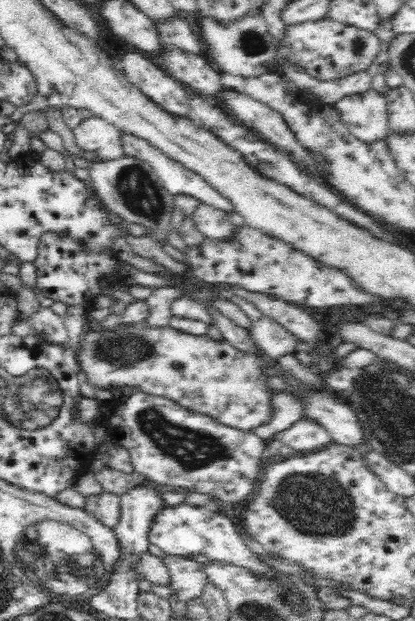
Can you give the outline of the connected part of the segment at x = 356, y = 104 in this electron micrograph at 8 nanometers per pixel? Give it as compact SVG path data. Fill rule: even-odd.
M370 90L359 96L344 98L334 109L360 140L373 141L387 132L387 102L382 94Z

